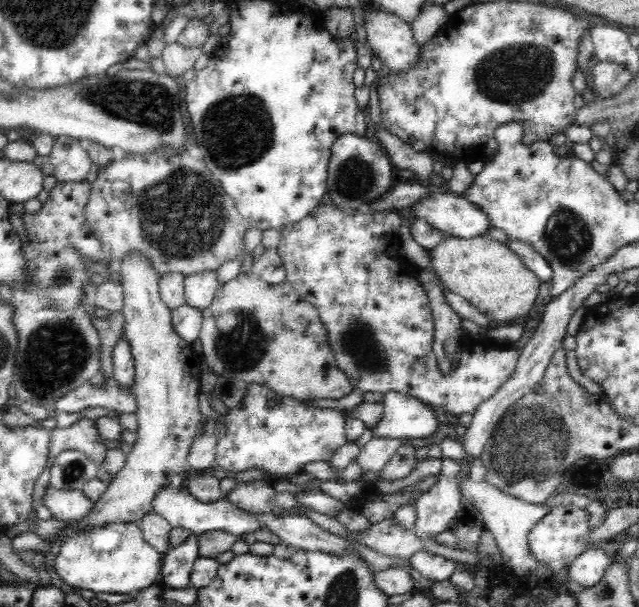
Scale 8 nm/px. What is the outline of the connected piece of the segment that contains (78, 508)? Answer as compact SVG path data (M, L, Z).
M50 484L46 485L42 504L57 520L81 520L91 508L93 501L87 499L81 489L61 490Z

